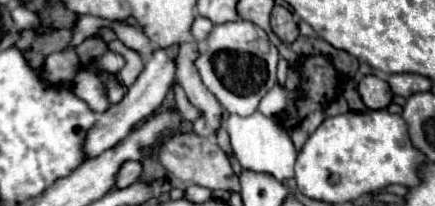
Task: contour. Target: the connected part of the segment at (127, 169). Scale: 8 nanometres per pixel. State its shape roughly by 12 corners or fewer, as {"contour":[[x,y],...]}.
{"contour":[[128,161],[118,173],[116,187],[128,187],[142,175],[142,163]]}

